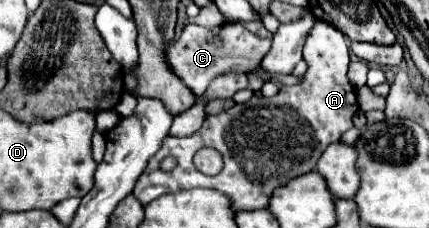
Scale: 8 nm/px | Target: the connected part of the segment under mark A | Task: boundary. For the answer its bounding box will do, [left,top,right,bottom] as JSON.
[133,21,359,211]

